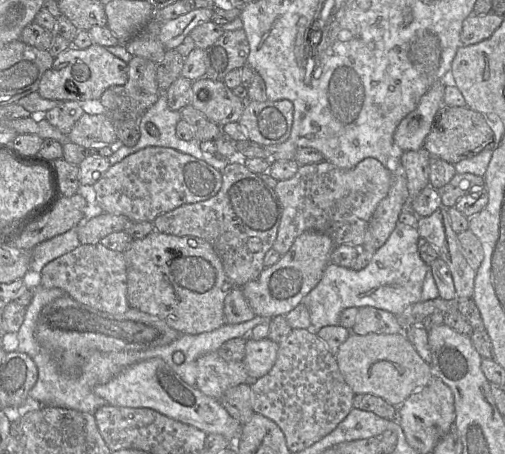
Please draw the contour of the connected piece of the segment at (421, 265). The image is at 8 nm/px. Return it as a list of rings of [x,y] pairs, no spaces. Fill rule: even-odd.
[[[398,222],[388,240],[362,270],[328,264],[319,283],[302,300],[310,312],[311,328],[319,330],[339,325],[342,312],[350,307],[375,307],[398,316],[410,305],[420,302],[425,276],[431,268],[419,254],[419,238],[417,226]]]

